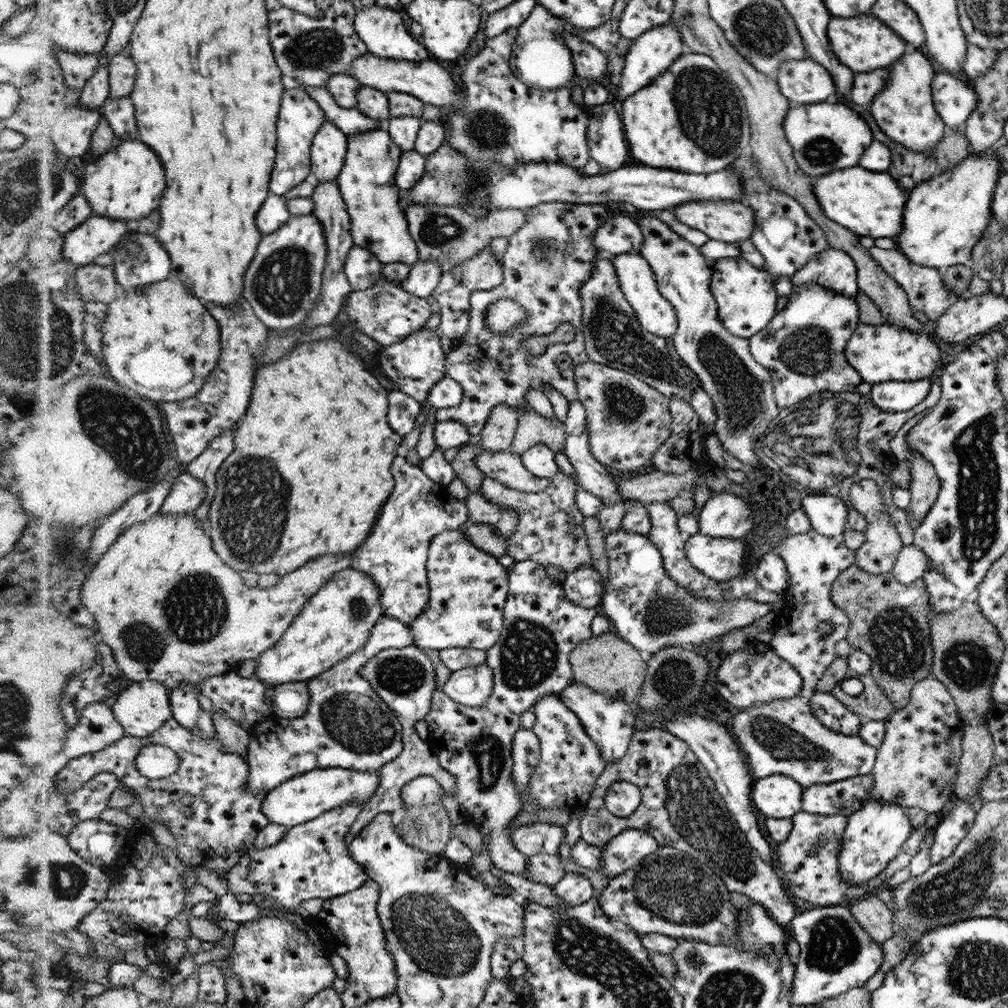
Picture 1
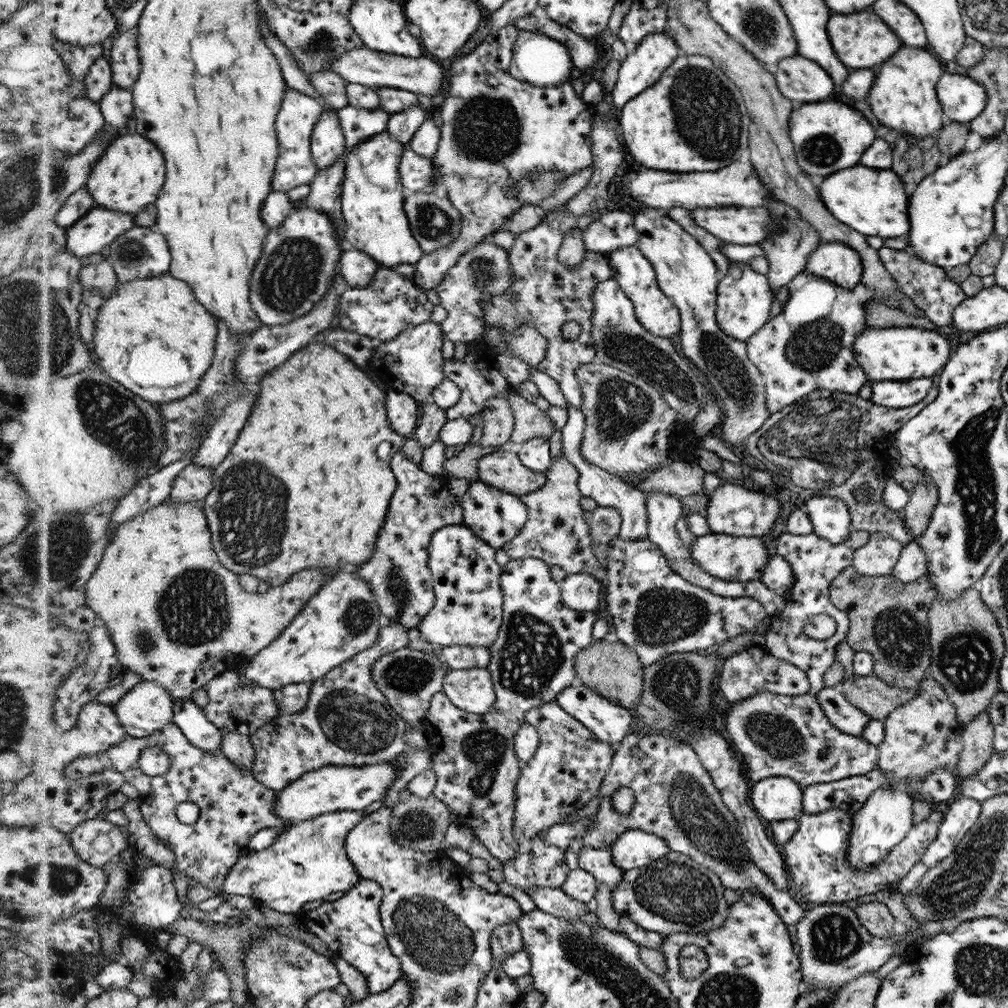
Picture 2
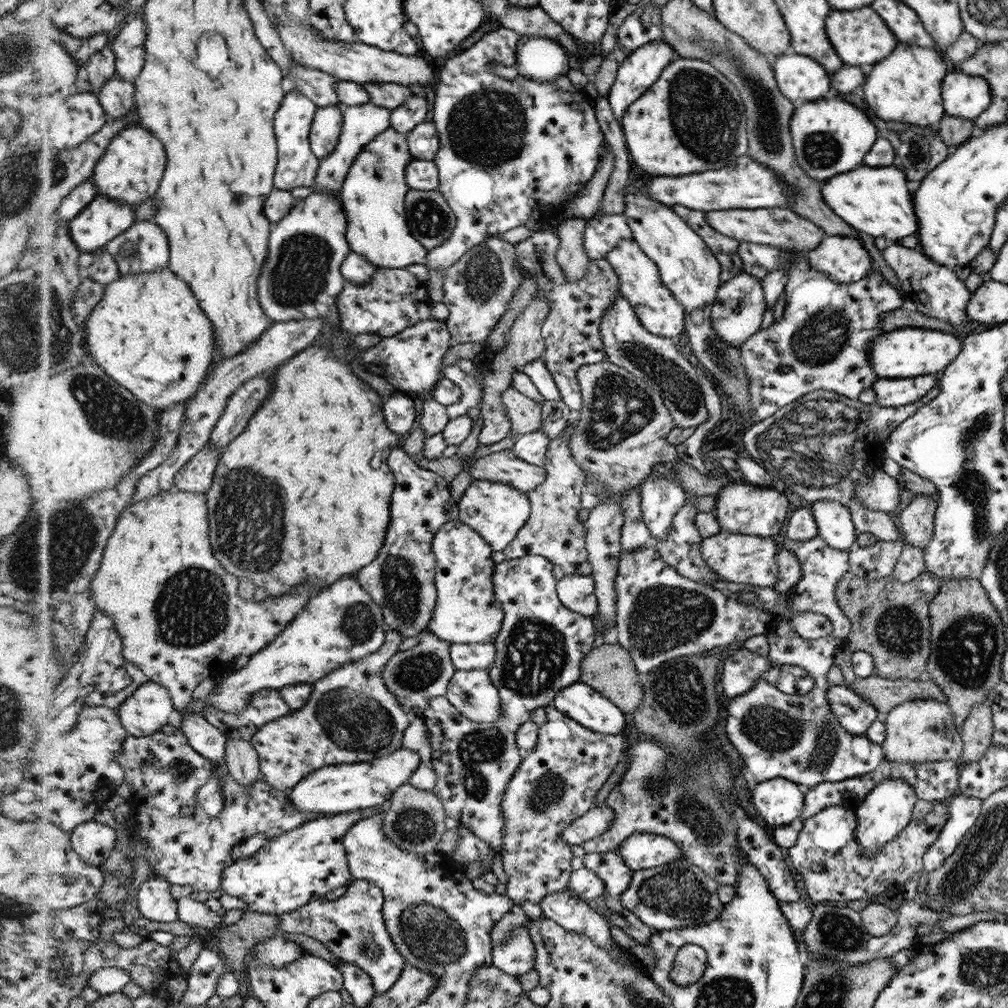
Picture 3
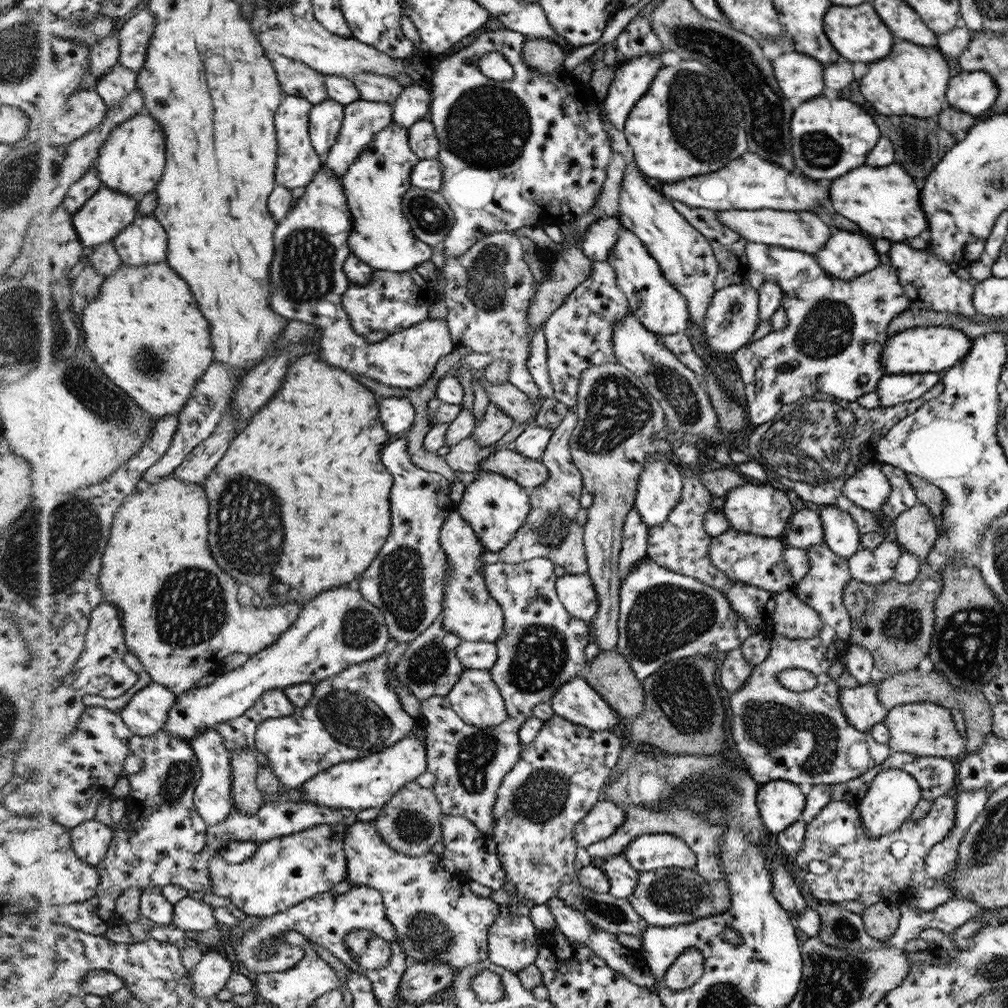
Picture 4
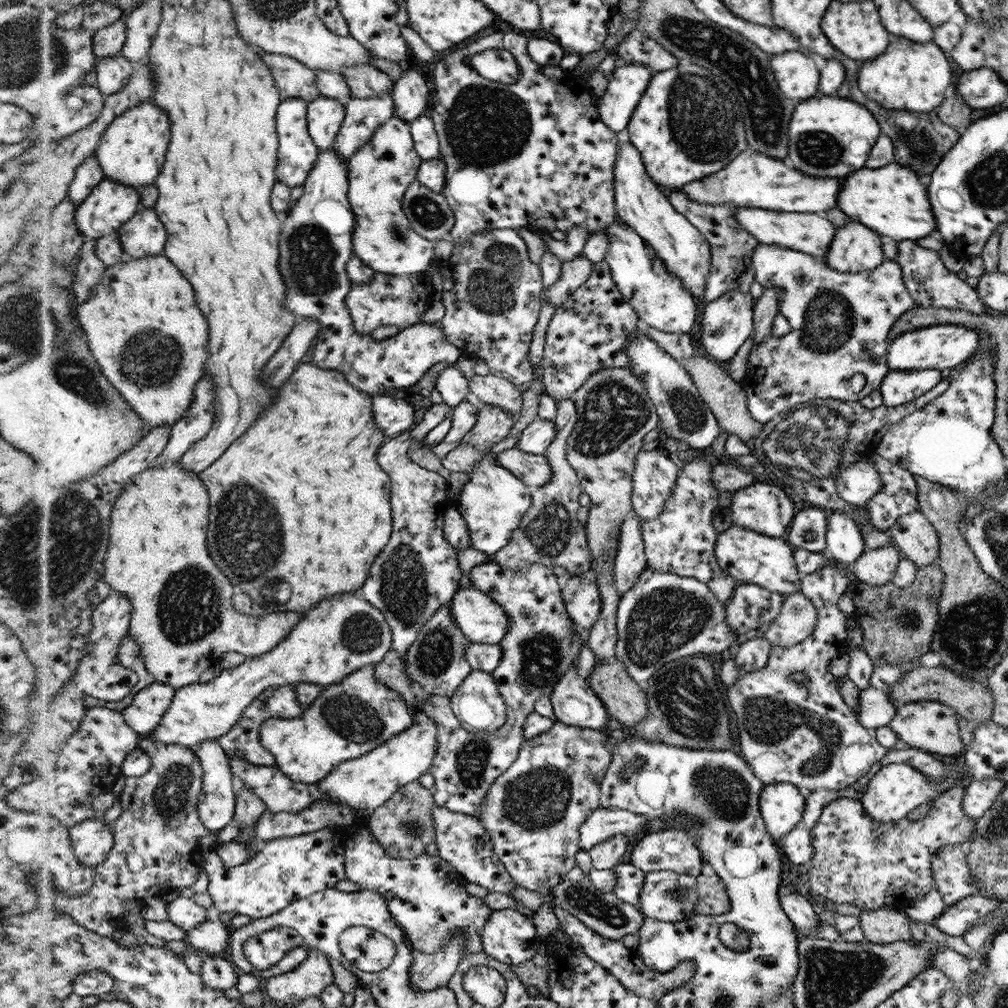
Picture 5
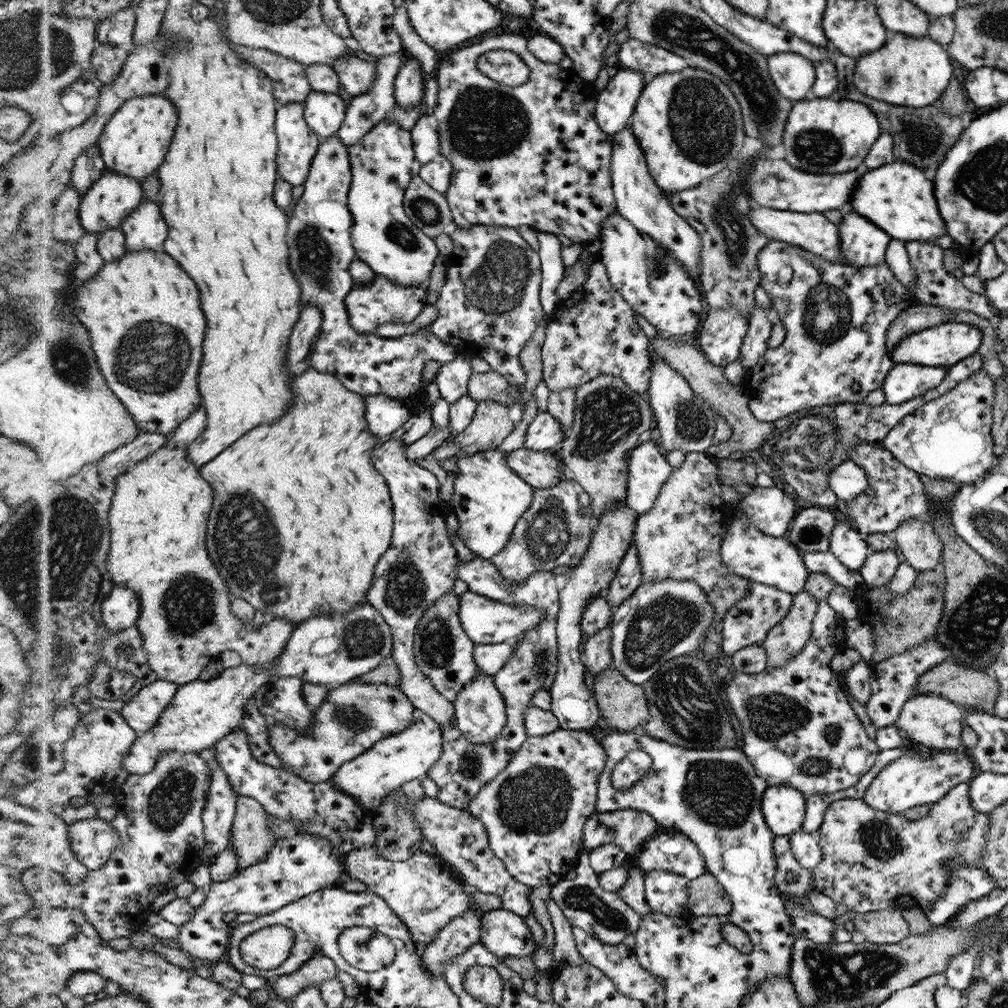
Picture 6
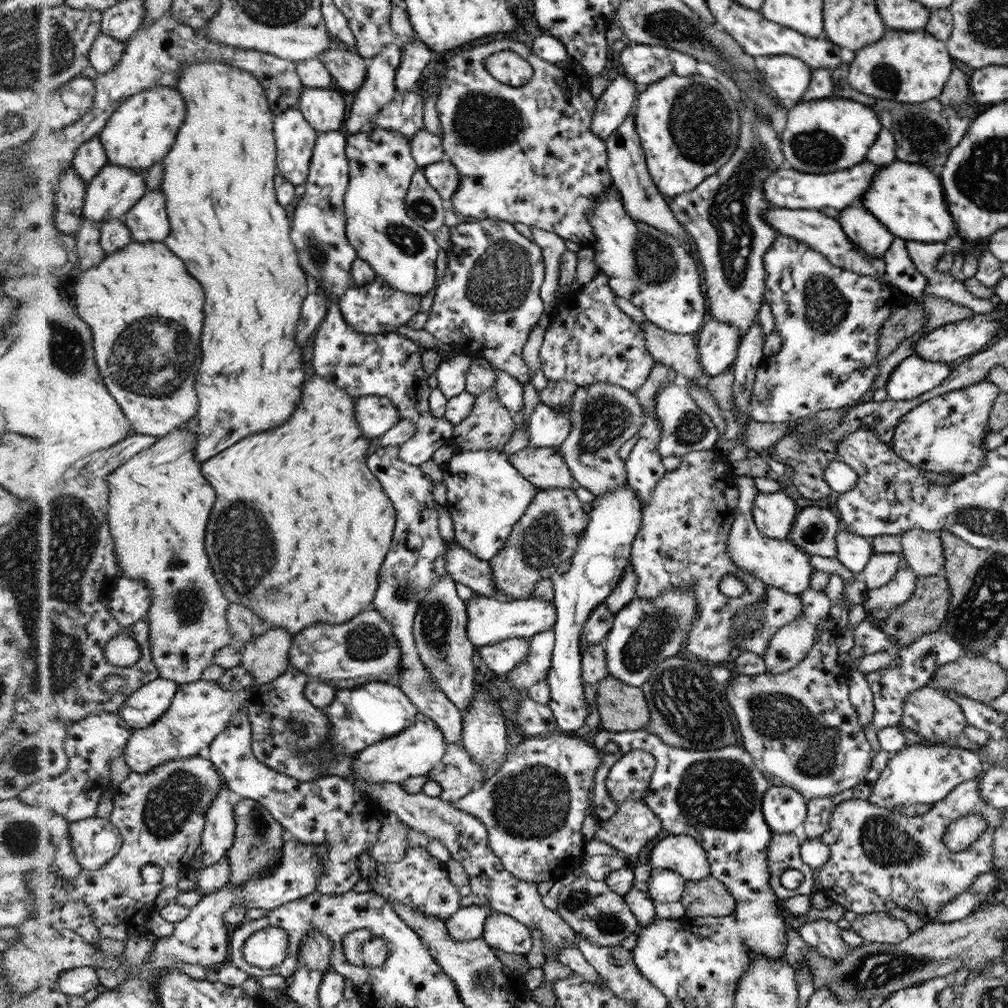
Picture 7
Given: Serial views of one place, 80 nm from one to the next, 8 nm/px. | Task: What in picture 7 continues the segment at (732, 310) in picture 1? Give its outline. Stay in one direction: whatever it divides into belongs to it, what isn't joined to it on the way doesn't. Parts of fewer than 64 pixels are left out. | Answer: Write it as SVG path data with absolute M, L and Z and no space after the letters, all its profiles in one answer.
M710 318L696 336L697 351L703 366L703 374L716 376L723 373L738 356L740 332L730 323Z

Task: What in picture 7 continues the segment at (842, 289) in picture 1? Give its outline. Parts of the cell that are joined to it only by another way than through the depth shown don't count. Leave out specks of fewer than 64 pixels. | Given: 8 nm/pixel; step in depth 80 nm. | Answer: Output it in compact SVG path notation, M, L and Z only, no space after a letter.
M864 208L841 210L838 219L847 233L847 238L869 258L883 258L895 240L895 235L890 234L886 226L882 226L880 221Z

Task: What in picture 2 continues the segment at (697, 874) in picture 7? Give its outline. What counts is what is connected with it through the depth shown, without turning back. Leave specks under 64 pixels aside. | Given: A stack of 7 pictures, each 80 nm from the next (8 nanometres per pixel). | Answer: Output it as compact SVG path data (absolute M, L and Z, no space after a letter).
M642 830L622 834L608 850L611 851L612 862L624 871L659 861L672 851L659 835L648 834Z

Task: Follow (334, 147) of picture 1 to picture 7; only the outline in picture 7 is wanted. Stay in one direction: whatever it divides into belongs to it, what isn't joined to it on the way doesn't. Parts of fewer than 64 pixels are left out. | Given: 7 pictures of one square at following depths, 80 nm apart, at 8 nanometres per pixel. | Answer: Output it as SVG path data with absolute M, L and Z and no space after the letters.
M304 87L296 106L318 132L339 130L346 123L348 96L338 88Z

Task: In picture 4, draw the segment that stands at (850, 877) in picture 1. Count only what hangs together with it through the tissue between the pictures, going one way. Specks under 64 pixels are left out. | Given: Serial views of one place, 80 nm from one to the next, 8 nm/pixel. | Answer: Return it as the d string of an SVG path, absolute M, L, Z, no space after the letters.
M894 768L878 773L859 805L860 819L864 822L864 829L868 831L867 836L880 838L900 829L904 822L911 819L911 815L923 799L922 797L920 784L912 775Z

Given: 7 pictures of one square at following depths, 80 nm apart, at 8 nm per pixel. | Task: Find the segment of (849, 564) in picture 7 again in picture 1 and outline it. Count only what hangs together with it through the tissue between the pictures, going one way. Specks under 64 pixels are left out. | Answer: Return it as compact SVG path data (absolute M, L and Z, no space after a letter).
M806 495L801 508L811 519L811 526L820 534L840 538L848 528L848 508L841 498L832 495Z

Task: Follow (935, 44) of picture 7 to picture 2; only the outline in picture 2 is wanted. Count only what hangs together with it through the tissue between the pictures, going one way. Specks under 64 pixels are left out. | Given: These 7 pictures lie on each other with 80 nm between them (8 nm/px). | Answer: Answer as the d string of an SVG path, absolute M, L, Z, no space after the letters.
M903 45L881 66L866 101L884 126L923 140L942 128L943 107L938 99L938 82L942 76L942 64L930 51Z

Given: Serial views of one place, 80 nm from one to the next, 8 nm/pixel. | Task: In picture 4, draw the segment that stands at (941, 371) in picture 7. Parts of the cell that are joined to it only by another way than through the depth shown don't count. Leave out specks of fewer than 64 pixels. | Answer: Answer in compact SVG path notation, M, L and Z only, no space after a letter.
M914 373L884 375L875 390L878 393L880 405L892 407L906 402L916 401L928 390L940 384L942 373Z

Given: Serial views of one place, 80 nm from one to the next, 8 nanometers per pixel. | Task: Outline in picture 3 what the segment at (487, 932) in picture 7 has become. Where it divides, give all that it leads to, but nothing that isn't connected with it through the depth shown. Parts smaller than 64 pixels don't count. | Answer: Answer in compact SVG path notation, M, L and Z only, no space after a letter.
M523 924L513 935L492 949L493 965L510 975L519 977L533 969L536 958L534 943Z

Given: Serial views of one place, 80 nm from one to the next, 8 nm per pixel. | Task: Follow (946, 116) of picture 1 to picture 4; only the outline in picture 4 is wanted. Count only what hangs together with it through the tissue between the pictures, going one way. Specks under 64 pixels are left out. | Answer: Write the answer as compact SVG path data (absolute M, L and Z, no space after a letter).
M984 71L959 73L948 82L949 106L975 117L990 109L998 98L995 79Z

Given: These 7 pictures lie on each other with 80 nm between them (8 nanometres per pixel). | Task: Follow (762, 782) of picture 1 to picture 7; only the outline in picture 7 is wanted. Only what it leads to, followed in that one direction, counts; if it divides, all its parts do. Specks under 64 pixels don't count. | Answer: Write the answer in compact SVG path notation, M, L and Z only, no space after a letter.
M771 786L763 797L763 818L772 832L794 833L807 821L806 800L802 794L788 786Z

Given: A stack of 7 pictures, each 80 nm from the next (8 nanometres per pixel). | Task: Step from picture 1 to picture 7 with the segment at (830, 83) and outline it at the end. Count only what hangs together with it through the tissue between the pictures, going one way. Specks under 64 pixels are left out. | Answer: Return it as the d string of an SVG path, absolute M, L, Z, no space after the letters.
M792 55L769 56L762 60L761 67L774 95L783 102L799 102L810 88L813 71L802 59Z

